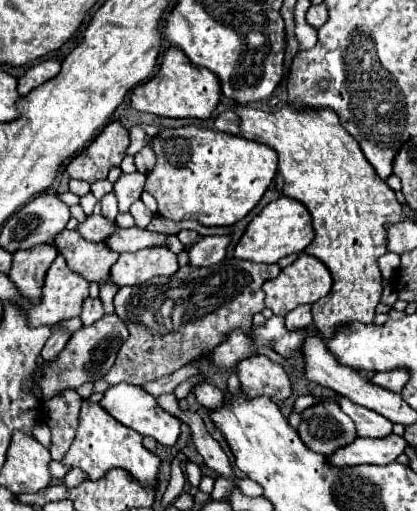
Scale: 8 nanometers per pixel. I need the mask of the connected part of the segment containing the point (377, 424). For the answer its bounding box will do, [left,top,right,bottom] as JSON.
[339,397,393,437]

